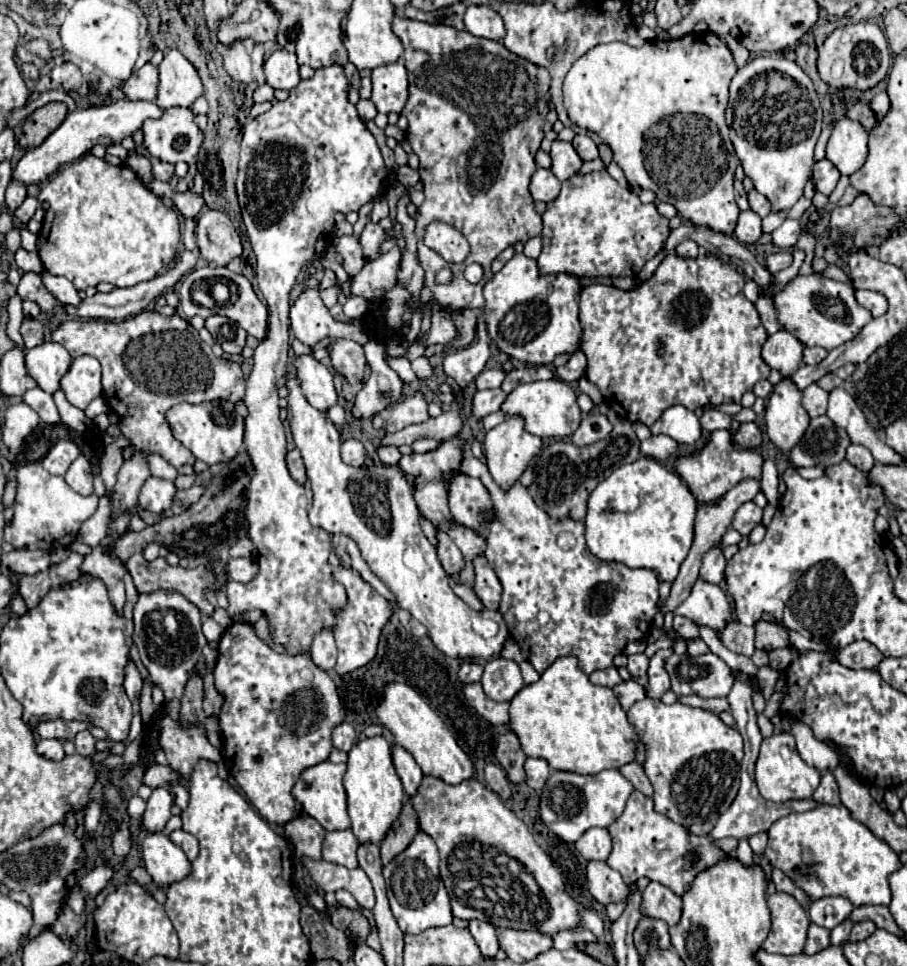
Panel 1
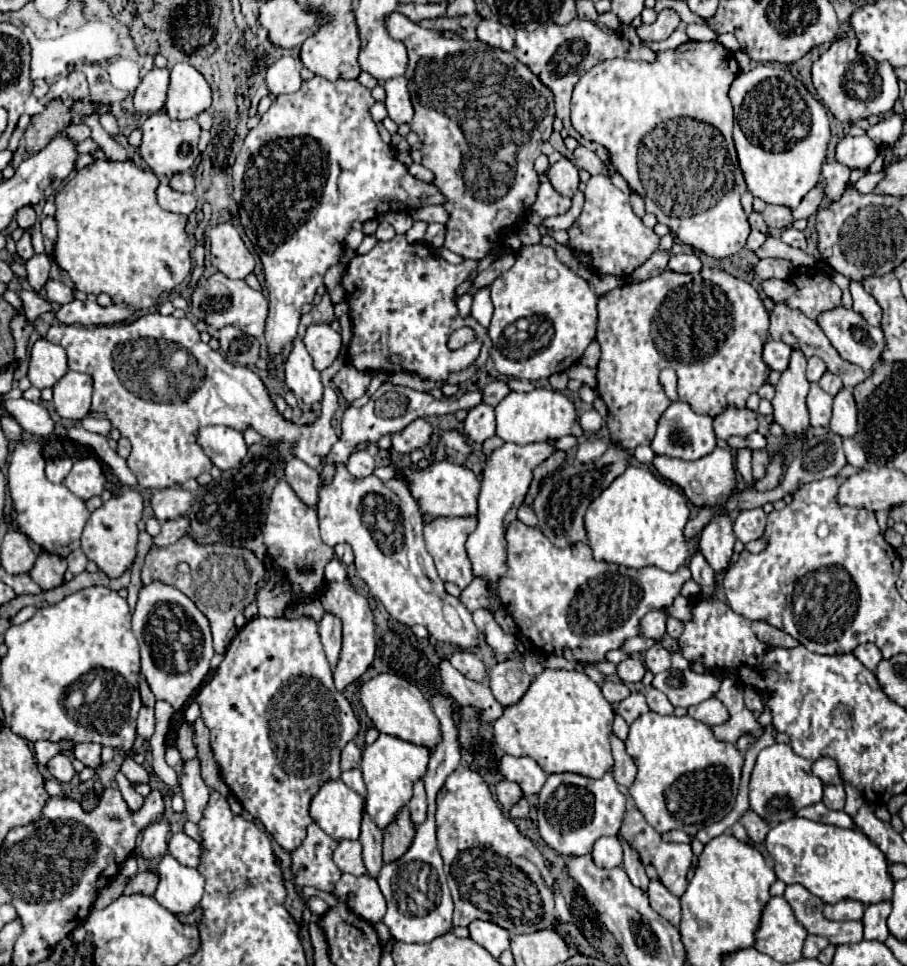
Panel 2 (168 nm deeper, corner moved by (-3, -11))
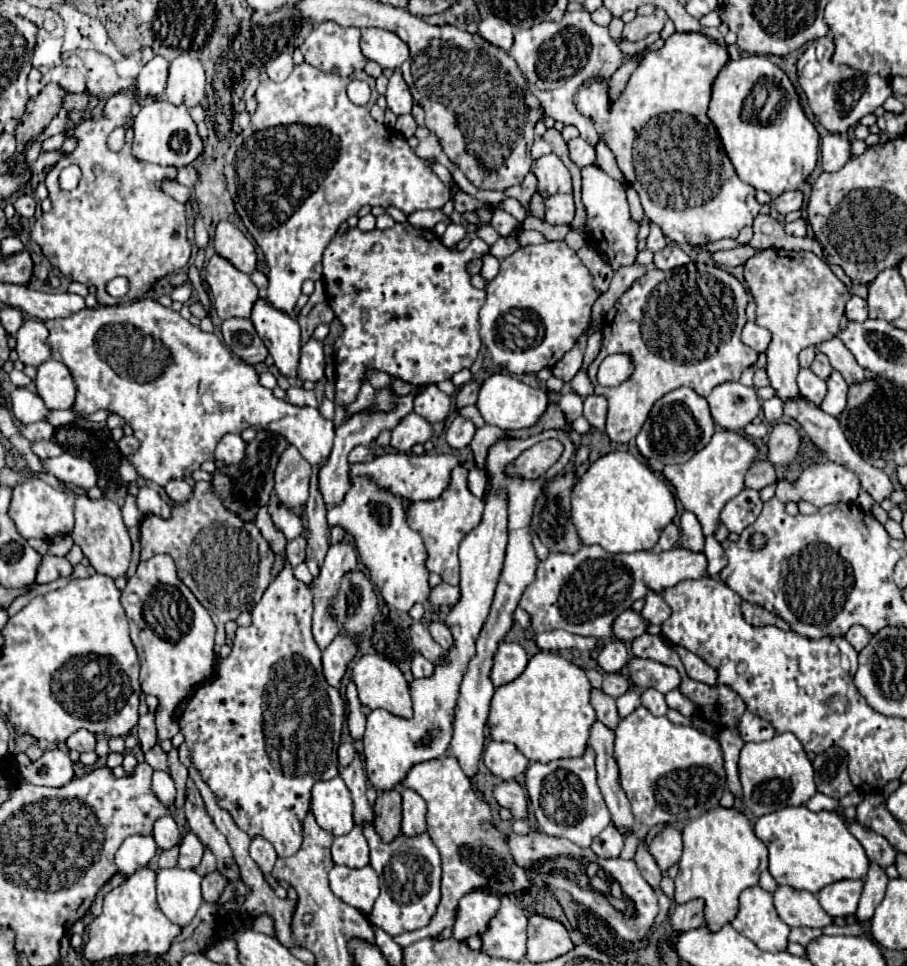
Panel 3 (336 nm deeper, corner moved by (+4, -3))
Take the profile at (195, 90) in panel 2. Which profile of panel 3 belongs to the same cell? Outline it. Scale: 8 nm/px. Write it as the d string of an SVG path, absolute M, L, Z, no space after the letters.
M179 56L169 66L165 100L171 104L197 106L205 100L205 72L199 60Z

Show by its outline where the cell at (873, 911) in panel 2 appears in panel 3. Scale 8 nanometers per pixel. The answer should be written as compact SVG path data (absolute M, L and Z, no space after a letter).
M871 864L869 866L869 874L865 878L865 888L861 894L861 902L857 908L857 918L859 920L871 920L875 906L881 902L881 898L885 896L885 888L887 888L887 874L879 864Z

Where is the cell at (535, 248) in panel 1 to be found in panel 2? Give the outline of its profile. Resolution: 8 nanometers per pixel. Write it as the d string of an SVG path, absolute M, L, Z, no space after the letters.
M546 180L540 184L540 190L538 190L538 198L532 206L532 210L528 212L528 222L538 226L540 234L546 236L548 230L544 228L544 218L550 218L550 216L558 216L558 214L564 214L566 210L570 208L570 198L568 196L562 196L560 192L554 190L554 186Z

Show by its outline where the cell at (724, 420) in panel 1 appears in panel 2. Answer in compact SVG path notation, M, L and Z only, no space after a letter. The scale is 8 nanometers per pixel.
M728 408L724 414L714 418L714 434L718 440L726 440L730 436L748 436L756 430L756 426L756 414L748 408Z

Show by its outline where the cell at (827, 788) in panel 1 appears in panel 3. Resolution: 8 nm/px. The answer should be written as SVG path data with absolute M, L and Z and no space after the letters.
M831 746L825 752L817 754L813 760L813 768L815 786L821 794L841 800L845 794L855 790L847 772L847 752L843 748Z

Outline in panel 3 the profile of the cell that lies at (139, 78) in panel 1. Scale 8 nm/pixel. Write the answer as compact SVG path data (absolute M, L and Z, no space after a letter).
M153 56L137 76L137 90L141 96L159 98L165 92L169 62L161 56Z

